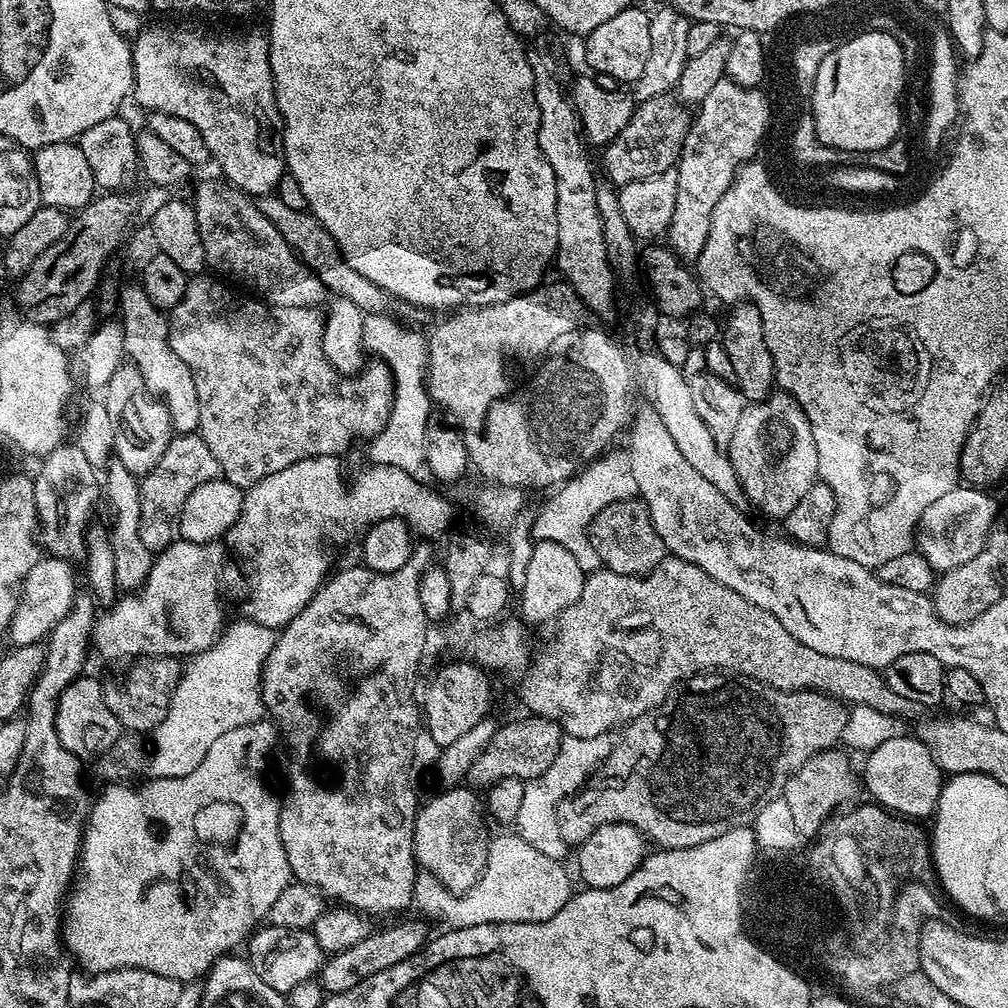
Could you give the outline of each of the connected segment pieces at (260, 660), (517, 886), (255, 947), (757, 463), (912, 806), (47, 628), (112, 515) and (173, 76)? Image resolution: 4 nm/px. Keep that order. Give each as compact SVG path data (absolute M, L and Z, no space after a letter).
M241 621L229 623L215 643L206 651L189 657L183 665L163 720L152 734L154 752L148 774L153 779L185 777L202 764L206 752L229 729L248 724L263 715L261 674L277 633L260 623Z
M517 834L493 835L488 842L488 864L479 885L465 895L456 895L444 888L436 876L417 871L414 904L425 912L425 917L440 920L445 916L452 922L478 923L541 923L558 913L574 896L572 880L557 857L536 850Z
M261 926L246 941L246 959L248 965L270 986L285 994L295 988L302 988L307 980L313 979L324 967L326 953L318 938L307 928L273 928Z
M776 390L764 400L749 403L726 451L742 478L747 503L764 516L788 516L806 490L818 482L818 448L814 446L810 422L800 401L786 392Z
M912 734L890 738L890 742L882 742L878 750L867 753L865 760L868 761L864 772L862 768L862 784L877 805L905 818L931 817L935 813L946 776L919 738Z
M56 557L41 558L26 574L26 578L19 585L16 609L12 615L10 640L15 647L21 648L27 644L40 644L66 618L66 614L72 611L73 604L77 603L76 576L72 573L73 565L67 560L59 560Z
M112 458L102 472L102 512L108 515L106 527L112 537L116 583L121 589L135 590L150 574L154 554L142 542L138 534L138 506L140 505L140 480L122 466L122 462Z
M148 28L132 44L134 100L144 110L184 118L202 134L208 155L221 168L223 179L252 198L275 193L286 174L284 130L276 105L276 91L270 70L268 38L263 31L245 36L211 36L192 28Z

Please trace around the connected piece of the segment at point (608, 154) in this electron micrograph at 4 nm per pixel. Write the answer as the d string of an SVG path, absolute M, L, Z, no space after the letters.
M667 94L639 101L622 134L603 149L604 176L608 179L605 181L609 185L619 186L673 171L680 163L689 127L689 109L675 95Z

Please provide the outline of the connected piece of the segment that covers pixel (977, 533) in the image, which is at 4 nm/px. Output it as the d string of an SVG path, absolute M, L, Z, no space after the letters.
M964 484L953 485L935 502L930 502L917 524L916 546L937 573L965 565L976 558L990 542L990 532L998 516L998 504L987 489Z

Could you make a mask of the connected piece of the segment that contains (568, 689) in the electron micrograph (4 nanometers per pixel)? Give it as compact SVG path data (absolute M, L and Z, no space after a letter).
M666 558L646 576L627 576L626 574L614 574L609 568L601 567L595 572L589 572L584 577L582 594L568 609L559 616L558 624L564 628L576 628L576 633L569 638L566 633L560 632L552 640L549 648L544 648L532 660L532 665L524 672L520 680L520 700L525 704L527 711L533 716L541 716L554 721L564 736L572 736L583 742L596 742L601 739L596 733L598 712L600 712L600 692L588 690L586 694L586 674L602 672L604 670L604 658L612 658L614 650L620 650L622 638L628 642L630 626L656 626L664 632L686 632L686 640L690 642L690 650L694 650L694 656L690 654L688 666L692 670L692 676L705 673L712 665L721 666L724 674L746 676L750 680L756 680L767 688L776 688L779 692L823 692L824 695L845 705L861 704L870 706L874 710L880 710L882 714L896 716L904 714L900 712L913 711L914 706L906 698L894 694L890 686L885 682L883 675L875 668L867 668L858 662L846 662L842 658L830 658L826 654L818 654L818 650L810 650L774 618L766 610L754 606L742 594L722 586L714 578L710 578L698 566L694 566L685 560Z

